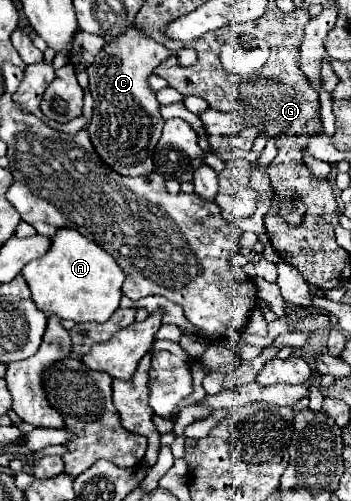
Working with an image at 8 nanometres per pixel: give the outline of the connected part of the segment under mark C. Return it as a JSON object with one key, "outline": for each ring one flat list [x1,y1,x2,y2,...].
{"outline":[[131,26,127,34,119,36,113,44,107,44,87,70,95,100,87,132,101,160,117,174,145,176,153,170,153,150,161,136,163,118,159,114,159,102,149,90,147,78,171,54,171,50]]}

